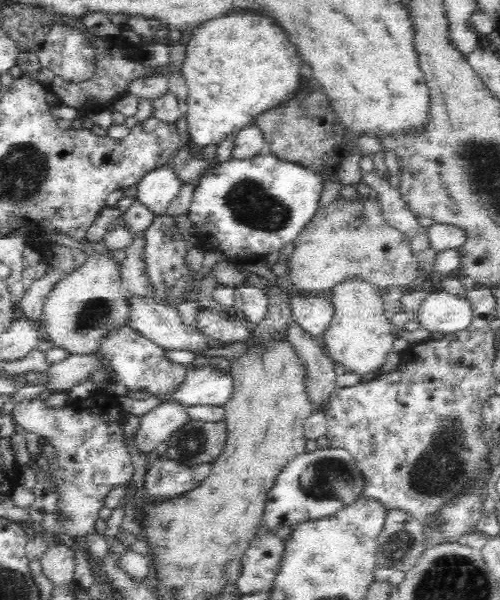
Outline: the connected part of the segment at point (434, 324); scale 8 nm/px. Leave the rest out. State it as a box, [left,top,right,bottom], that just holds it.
[416,290,473,335]

